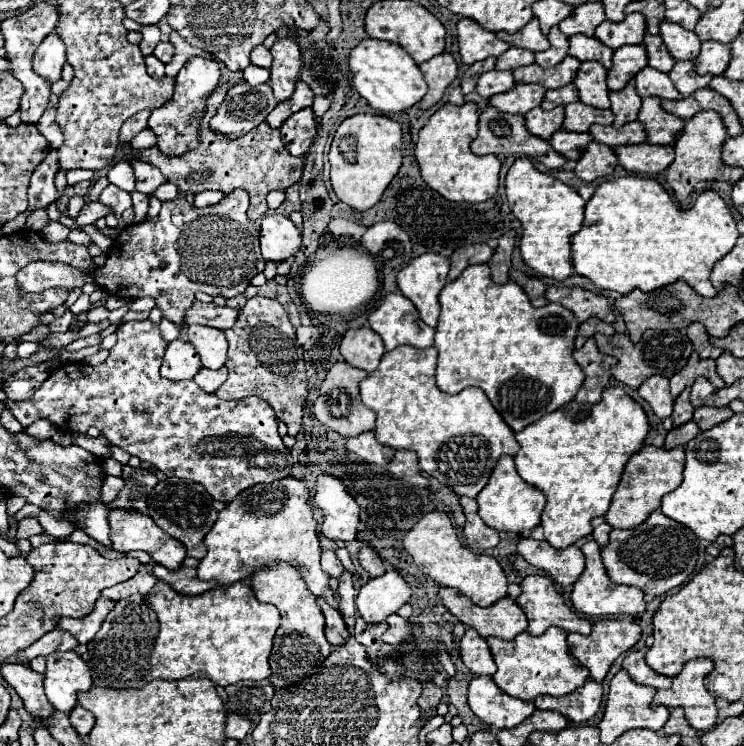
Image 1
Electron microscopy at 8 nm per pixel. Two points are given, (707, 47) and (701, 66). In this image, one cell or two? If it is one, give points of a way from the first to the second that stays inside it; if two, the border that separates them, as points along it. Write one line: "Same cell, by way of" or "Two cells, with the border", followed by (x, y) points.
Same cell, by way of (704, 49)

